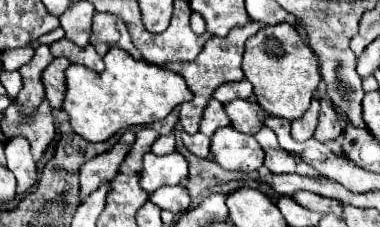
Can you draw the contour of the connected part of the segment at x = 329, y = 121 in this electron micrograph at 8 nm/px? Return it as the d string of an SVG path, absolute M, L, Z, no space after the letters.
M320 98L320 120L314 132L314 138L320 142L328 142L328 140L336 140L342 134L342 126L340 126L340 116L336 114L332 102L328 102L328 98Z

